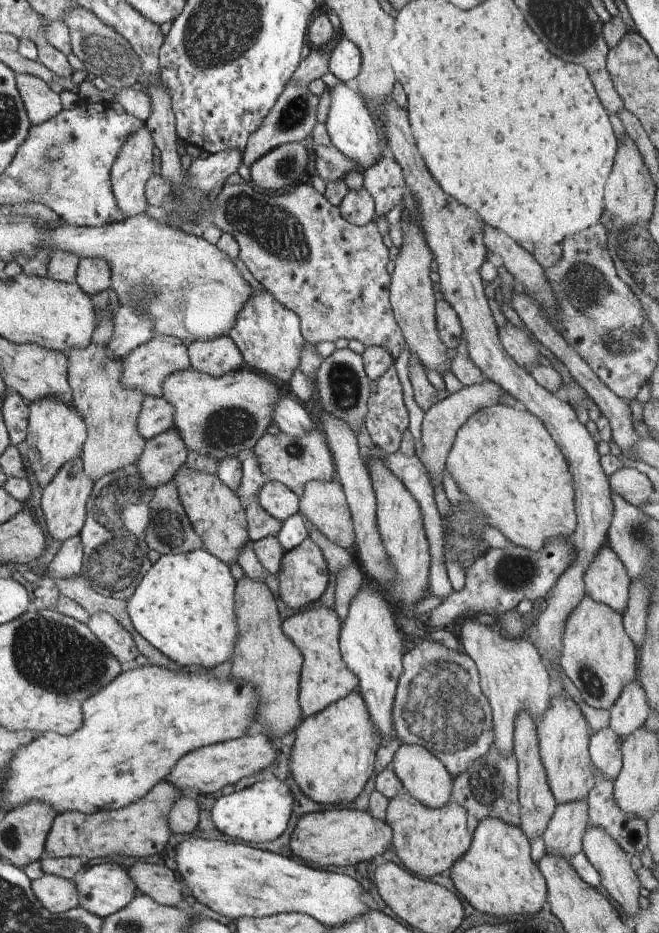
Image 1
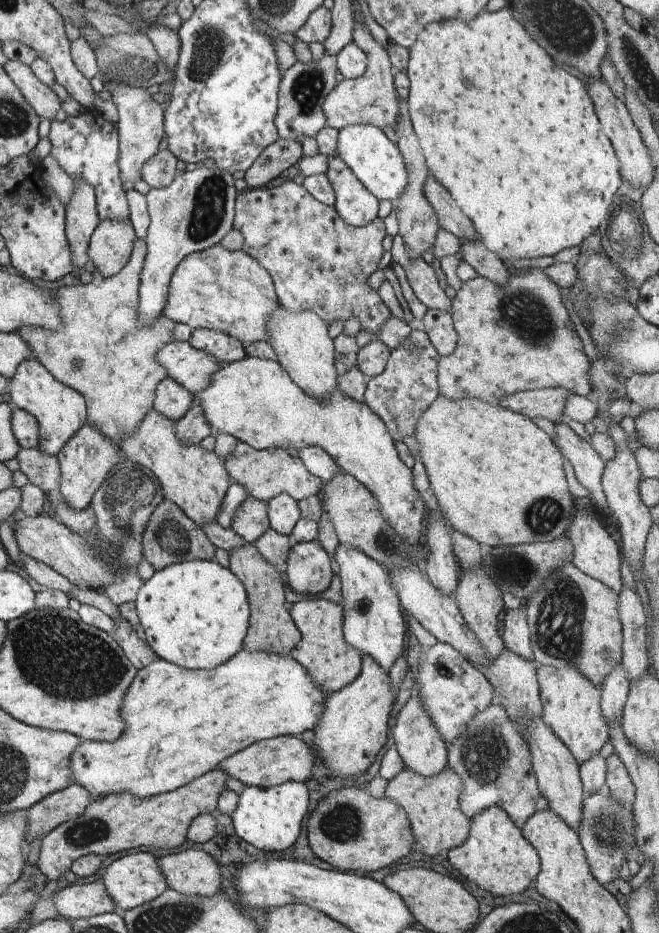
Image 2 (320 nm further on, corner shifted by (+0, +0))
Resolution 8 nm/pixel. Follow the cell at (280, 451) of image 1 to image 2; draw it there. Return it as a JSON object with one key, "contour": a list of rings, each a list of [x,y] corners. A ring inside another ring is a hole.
{"contour":[[[239,441],[232,454],[224,458],[224,461],[232,482],[241,485],[250,497],[259,501],[268,502],[282,493],[289,494],[294,500],[299,501],[307,496],[316,495],[324,484],[321,478],[308,472],[298,457],[293,458],[280,447],[258,450],[248,443]]]}

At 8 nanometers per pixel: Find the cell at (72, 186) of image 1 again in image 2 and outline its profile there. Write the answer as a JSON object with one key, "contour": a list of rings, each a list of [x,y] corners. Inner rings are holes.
{"contour":[[[82,112],[78,116],[67,116],[65,120],[51,122],[49,138],[51,154],[58,164],[74,180],[86,181],[95,190],[98,199],[100,220],[129,220],[129,208],[126,204],[125,188],[118,172],[118,132],[116,128],[98,114]]]}

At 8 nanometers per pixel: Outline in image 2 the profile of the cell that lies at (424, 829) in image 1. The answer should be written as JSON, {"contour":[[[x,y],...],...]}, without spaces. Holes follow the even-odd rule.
{"contour":[[[405,766],[387,782],[385,796],[407,812],[415,842],[422,847],[421,852],[436,856],[460,846],[468,838],[471,820],[462,812],[459,803],[463,790],[464,783],[449,766],[431,777],[420,776]]]}

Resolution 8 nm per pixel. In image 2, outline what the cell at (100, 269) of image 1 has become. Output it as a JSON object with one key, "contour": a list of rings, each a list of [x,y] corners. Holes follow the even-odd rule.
{"contour":[[[104,219],[90,240],[90,267],[98,278],[118,274],[131,258],[137,236],[126,219]]]}

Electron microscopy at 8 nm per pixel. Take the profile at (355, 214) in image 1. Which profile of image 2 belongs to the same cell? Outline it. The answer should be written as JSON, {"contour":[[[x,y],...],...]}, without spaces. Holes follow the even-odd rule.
{"contour":[[[337,154],[329,157],[325,173],[335,192],[334,208],[344,222],[361,227],[378,218],[379,200]]]}

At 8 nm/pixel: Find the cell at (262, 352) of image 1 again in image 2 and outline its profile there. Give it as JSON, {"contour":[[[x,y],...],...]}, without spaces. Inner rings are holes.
{"contour":[[[215,244],[203,251],[189,254],[180,261],[172,275],[169,293],[164,305],[163,315],[177,323],[184,323],[193,329],[214,329],[227,332],[239,338],[244,346],[254,341],[269,340],[267,320],[278,311],[280,304],[278,294],[270,273],[253,256],[244,249],[230,250],[220,244]]]}

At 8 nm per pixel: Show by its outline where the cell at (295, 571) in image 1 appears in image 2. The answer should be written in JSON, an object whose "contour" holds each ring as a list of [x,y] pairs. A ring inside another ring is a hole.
{"contour":[[[320,541],[296,543],[290,549],[285,568],[288,584],[298,594],[324,592],[332,582],[332,560]]]}

